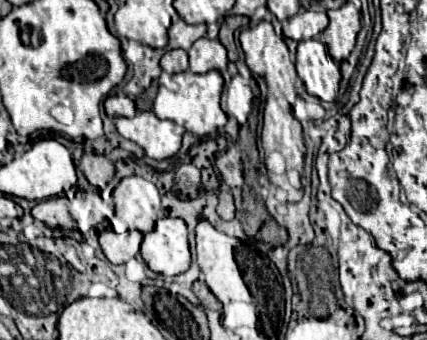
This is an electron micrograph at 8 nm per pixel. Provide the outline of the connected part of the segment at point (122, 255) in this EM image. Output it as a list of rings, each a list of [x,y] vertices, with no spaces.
[[[105,230],[99,234],[99,244],[111,264],[125,264],[129,258],[139,254],[141,238],[143,238],[141,232],[115,234],[113,230]]]

